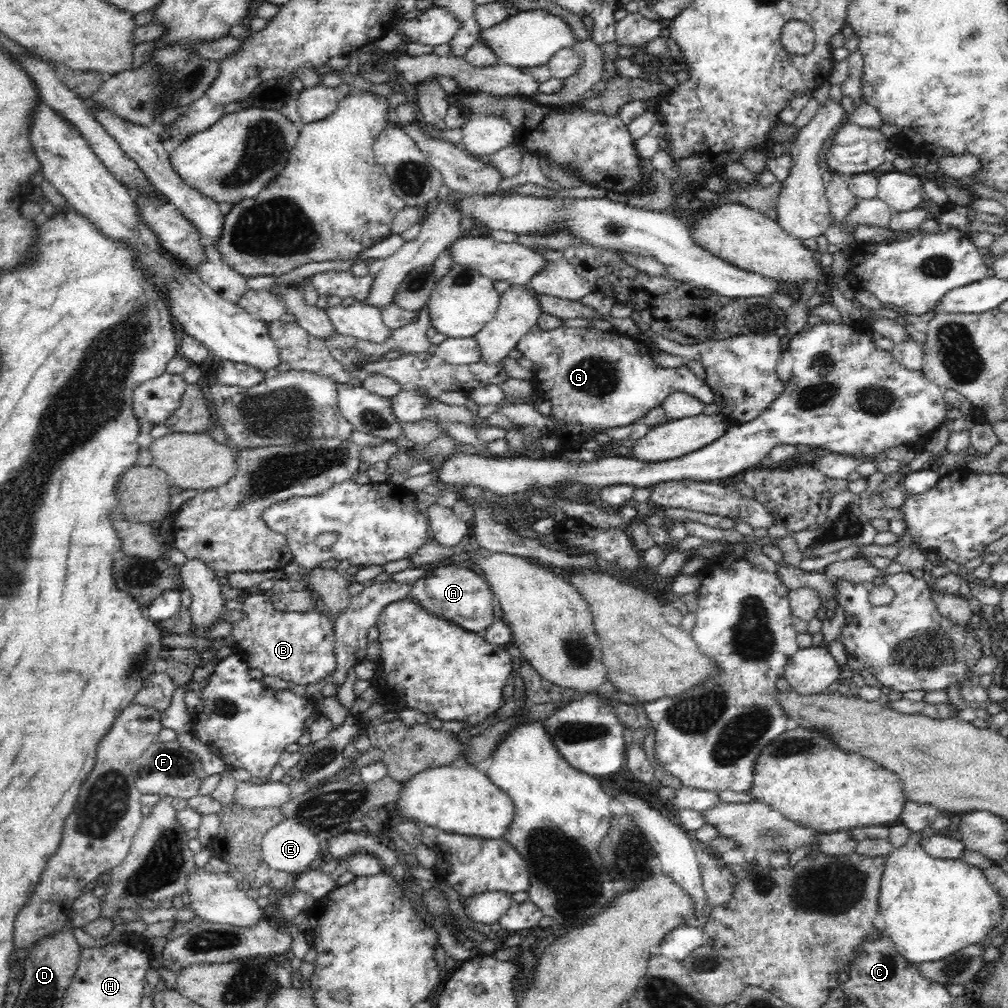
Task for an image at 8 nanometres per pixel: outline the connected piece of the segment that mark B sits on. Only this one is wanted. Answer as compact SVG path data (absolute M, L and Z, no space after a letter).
M251 592L242 602L242 618L232 624L232 636L239 651L239 657L249 669L261 670L265 676L276 676L294 684L316 684L327 679L336 668L334 625L331 617L310 608L302 612L282 612L271 601L270 593Z

